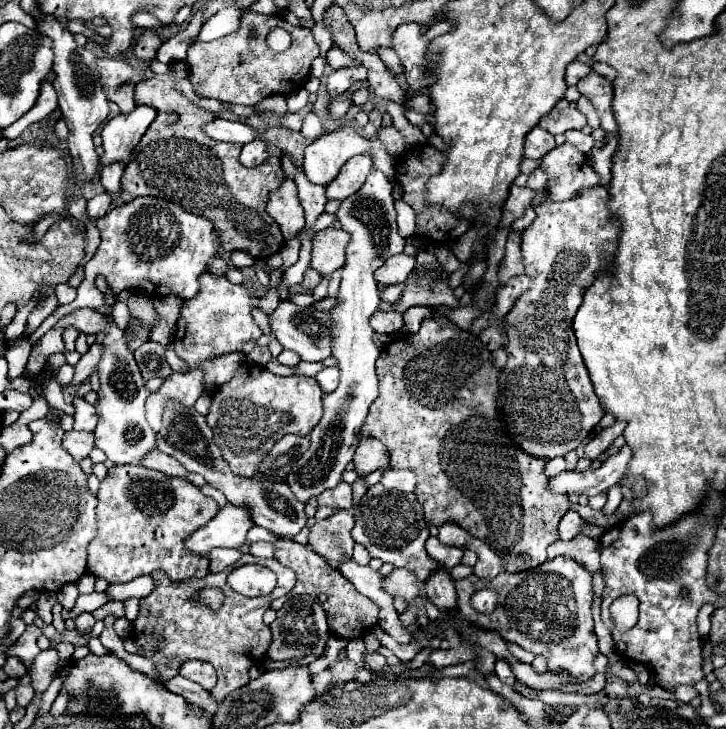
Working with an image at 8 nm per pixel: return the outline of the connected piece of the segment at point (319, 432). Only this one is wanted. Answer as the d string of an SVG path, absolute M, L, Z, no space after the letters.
M371 171L361 191L341 201L339 211L335 213L341 227L351 235L347 245L347 259L343 265L341 287L335 297L335 307L331 313L331 355L337 359L341 371L339 387L323 397L323 417L311 431L309 449L297 459L287 475L291 491L303 503L309 497L317 497L325 489L335 487L341 481L345 465L353 459L353 453L361 441L361 423L367 417L369 403L379 395L375 361L381 355L381 349L373 343L373 329L369 325L371 315L379 307L379 289L373 279L373 273L389 257L397 255L405 247L405 239L397 233L395 207L391 197L391 183L381 171Z

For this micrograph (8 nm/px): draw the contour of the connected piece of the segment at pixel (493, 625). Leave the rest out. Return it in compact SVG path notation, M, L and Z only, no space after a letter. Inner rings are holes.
M553 559L543 565L521 571L521 573L499 573L493 581L481 581L475 575L455 581L457 589L457 605L459 611L447 615L439 621L437 629L443 635L445 627L461 629L463 621L481 627L499 631L505 641L517 643L519 647L543 655L547 661L547 671L553 673L569 673L573 679L587 681L595 675L593 659L599 653L597 637L593 631L591 617L591 601L593 601L593 585L591 573L571 559ZM477 589L495 589L499 593L497 607L493 613L479 613L471 607L471 595Z

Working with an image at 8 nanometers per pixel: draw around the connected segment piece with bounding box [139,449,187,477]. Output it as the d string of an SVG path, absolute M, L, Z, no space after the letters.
M157 449L149 451L149 453L139 461L139 465L147 467L147 469L161 471L161 473L165 473L165 475L169 475L169 477L185 477L185 475L187 475L187 471L181 469L179 463L177 463L173 457L165 455L165 453L157 451Z

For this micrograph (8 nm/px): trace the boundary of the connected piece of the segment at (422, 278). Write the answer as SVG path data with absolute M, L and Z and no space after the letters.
M419 251L415 269L405 281L403 295L393 305L393 311L405 313L409 307L415 307L415 305L459 307L459 301L453 295L453 289L449 287L447 279L449 279L449 273L441 267L437 257L433 253Z

